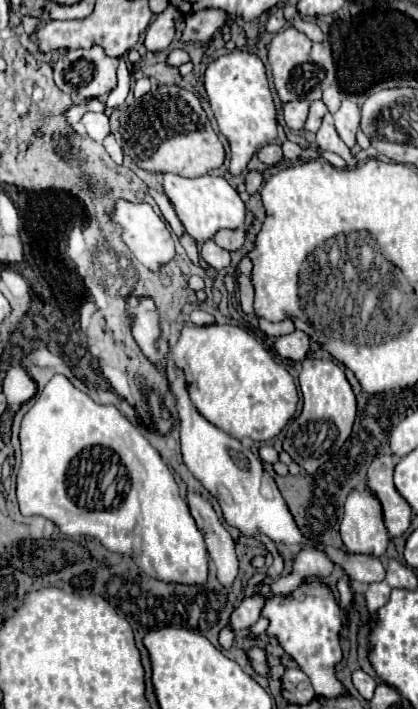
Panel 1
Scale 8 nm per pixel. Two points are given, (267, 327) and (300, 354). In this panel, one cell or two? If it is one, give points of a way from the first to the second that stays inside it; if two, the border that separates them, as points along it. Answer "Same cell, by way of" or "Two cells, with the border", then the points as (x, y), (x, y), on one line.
Two cells, with the border (273, 340), (278, 339), (280, 336), (291, 334), (292, 332), (294, 332), (295, 329)

